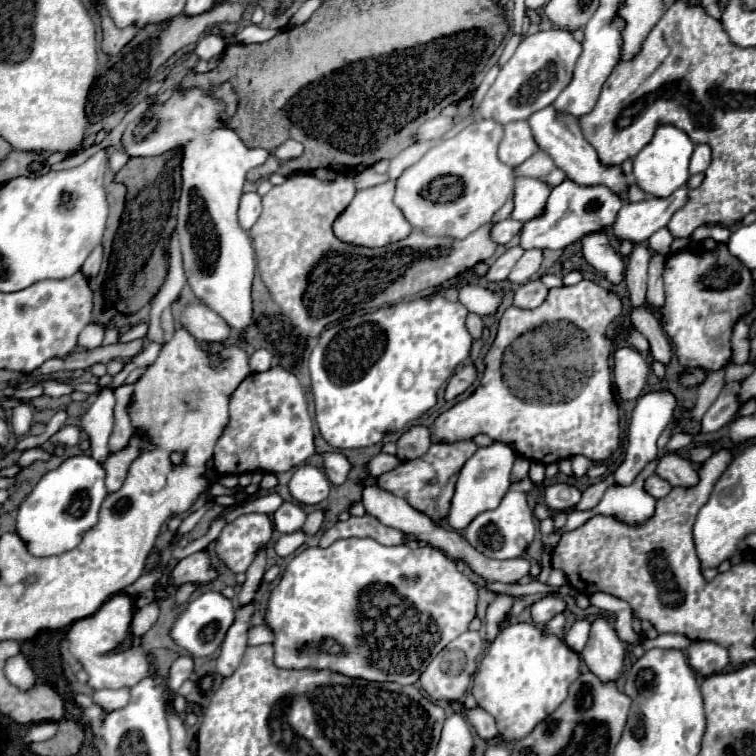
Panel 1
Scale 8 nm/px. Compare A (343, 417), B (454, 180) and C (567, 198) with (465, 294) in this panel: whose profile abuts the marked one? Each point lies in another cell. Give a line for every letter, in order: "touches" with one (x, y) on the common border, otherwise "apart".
A: touches (464, 305)
B: apart
C: apart

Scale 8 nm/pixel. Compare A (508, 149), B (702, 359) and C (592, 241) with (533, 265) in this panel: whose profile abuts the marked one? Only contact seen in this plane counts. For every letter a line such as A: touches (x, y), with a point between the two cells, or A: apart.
A: apart
B: apart
C: apart

